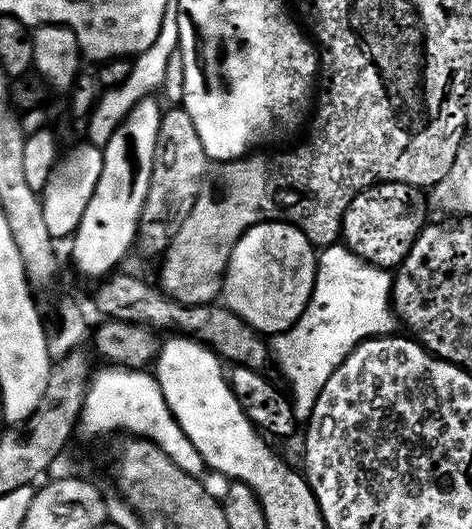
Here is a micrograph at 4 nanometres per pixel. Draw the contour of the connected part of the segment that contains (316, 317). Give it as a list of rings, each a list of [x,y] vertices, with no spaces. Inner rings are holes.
[[[343,244],[329,246],[319,255],[316,264],[316,283],[310,304],[306,312],[284,334],[275,335],[270,350],[274,355],[274,362],[280,365],[284,378],[288,381],[287,389],[297,423],[307,423],[314,412],[314,404],[318,404],[318,396],[330,384],[333,370],[342,368],[342,364],[357,350],[363,342],[372,338],[383,338],[391,335],[395,326],[398,326],[396,312],[392,308],[392,283],[393,275],[383,270],[381,266],[365,260],[356,251],[348,249]]]

